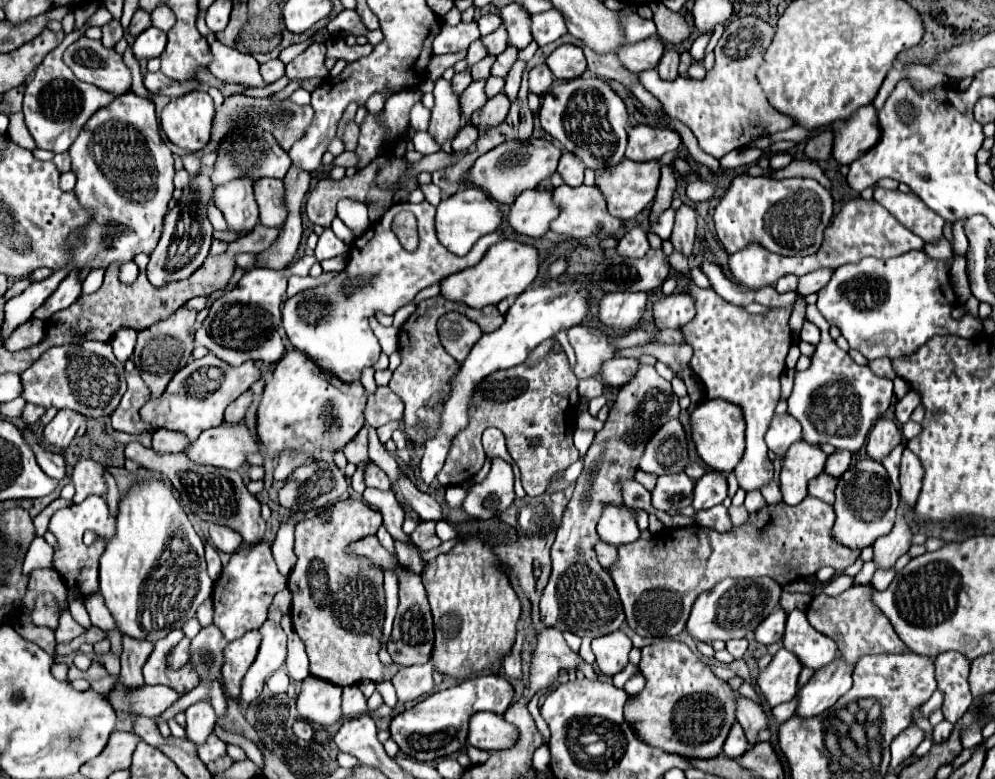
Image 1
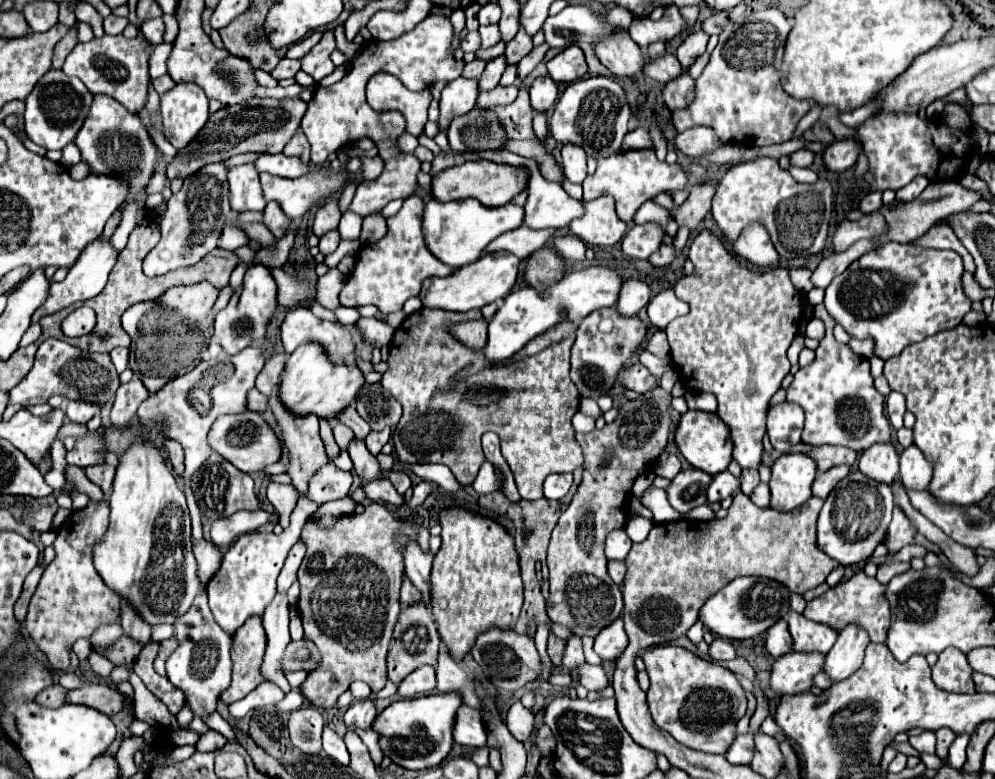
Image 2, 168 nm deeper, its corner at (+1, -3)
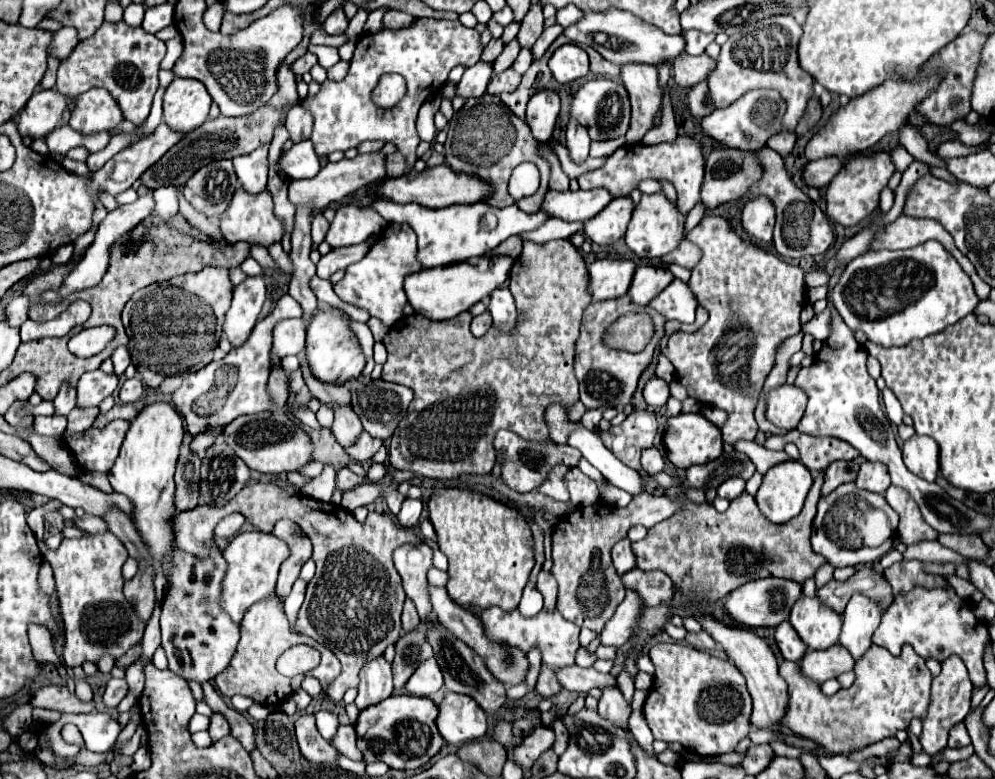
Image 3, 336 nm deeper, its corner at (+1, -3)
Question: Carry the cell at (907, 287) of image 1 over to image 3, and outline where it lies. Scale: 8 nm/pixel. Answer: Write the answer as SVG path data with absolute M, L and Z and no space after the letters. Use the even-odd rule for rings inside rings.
M925 242L923 246L915 246L909 250L895 250L895 252L871 250L855 258L855 262L849 262L845 266L829 298L853 332L855 330L865 332L869 342L875 342L883 348L905 346L915 338L937 334L947 326L959 322L967 314L971 314L979 302L969 276L963 272L959 262L951 254L947 254L947 250L939 242Z

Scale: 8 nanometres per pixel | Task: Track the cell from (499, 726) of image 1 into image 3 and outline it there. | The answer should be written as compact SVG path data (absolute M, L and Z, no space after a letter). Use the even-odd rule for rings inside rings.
M447 694L443 704L439 706L437 726L441 736L449 744L467 744L485 736L487 732L487 714L481 706L467 698L465 694Z

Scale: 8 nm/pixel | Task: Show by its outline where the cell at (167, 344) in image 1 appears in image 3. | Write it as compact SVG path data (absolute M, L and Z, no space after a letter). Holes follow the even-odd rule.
M207 268L195 274L175 276L163 284L139 290L123 308L123 326L129 336L133 366L149 388L159 388L167 376L199 370L211 362L217 346L217 316L231 304L233 286L229 272Z

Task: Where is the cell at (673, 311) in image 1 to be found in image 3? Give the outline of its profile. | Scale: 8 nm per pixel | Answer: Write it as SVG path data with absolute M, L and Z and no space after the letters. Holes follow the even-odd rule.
M673 280L661 294L657 294L651 302L651 308L655 308L665 320L677 320L683 324L691 324L695 320L695 296L687 288L685 282Z

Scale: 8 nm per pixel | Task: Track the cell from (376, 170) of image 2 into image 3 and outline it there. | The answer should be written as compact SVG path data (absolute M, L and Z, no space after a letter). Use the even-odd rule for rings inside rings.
M393 152L385 158L385 168L387 168L387 178L399 178L405 174L405 162L399 152Z

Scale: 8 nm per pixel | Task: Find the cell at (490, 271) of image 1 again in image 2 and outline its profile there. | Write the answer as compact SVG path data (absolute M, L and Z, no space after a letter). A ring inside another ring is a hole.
M491 252L479 258L479 262L473 262L471 266L461 266L453 274L443 278L427 278L423 282L423 290L419 292L419 298L423 302L423 308L441 308L451 312L467 312L471 308L487 306L499 298L505 298L505 294L511 292L515 280L519 274L519 258L509 252Z

